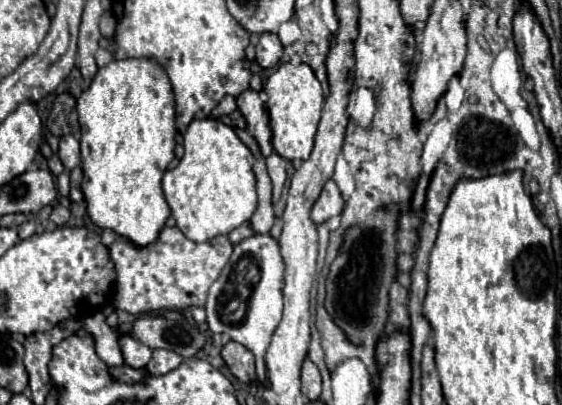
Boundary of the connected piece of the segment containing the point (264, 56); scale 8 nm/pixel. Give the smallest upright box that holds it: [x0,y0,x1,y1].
[255,34,283,68]

